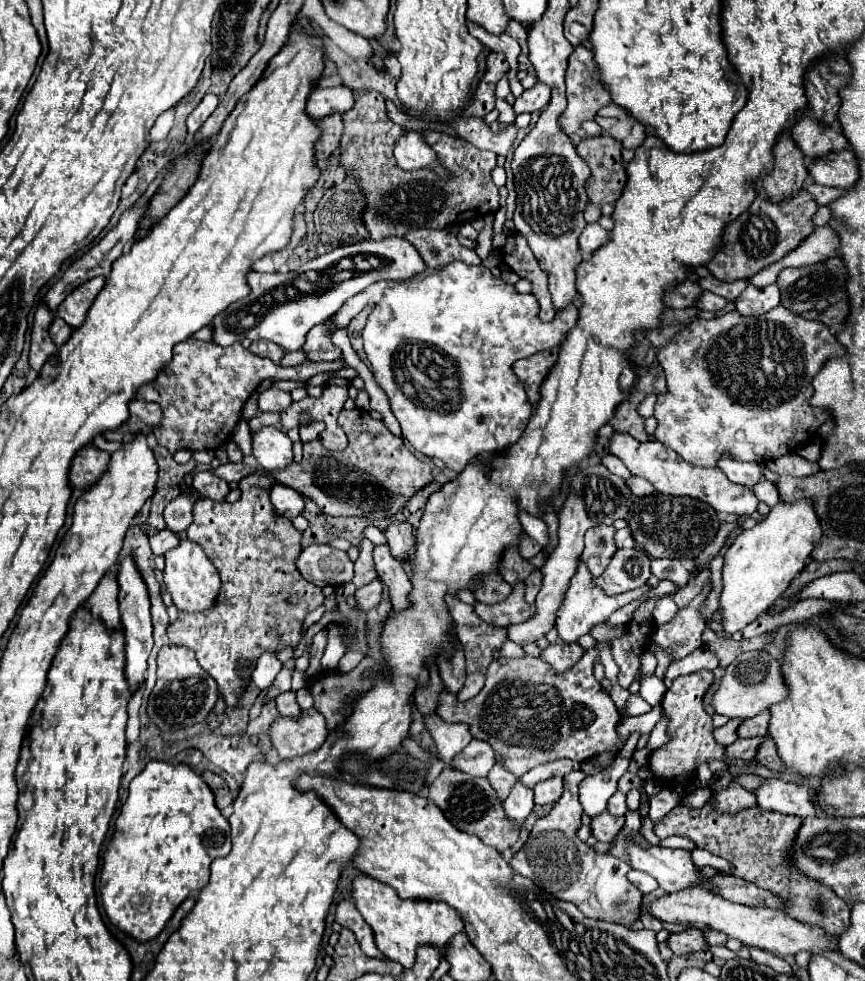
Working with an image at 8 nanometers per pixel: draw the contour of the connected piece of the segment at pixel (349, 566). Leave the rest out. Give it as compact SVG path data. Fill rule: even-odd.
M310 545L298 557L298 571L318 587L346 585L354 577L354 561L330 545Z

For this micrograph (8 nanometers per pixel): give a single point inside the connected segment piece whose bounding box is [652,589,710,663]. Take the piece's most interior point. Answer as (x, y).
(681, 636)

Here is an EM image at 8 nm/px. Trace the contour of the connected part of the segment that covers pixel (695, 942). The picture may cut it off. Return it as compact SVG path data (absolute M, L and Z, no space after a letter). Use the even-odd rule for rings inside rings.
M686 929L682 933L674 933L674 935L670 935L668 941L670 941L670 949L676 955L688 955L688 953L708 949L708 943L704 939L704 931L700 931L700 929Z

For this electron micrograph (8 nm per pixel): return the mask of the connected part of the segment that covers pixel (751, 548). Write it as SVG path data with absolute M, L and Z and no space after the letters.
M796 499L794 503L778 501L766 519L736 537L724 555L726 561L722 569L724 589L720 595L720 609L726 633L740 631L784 595L790 581L798 577L810 561L810 553L818 539L822 539L822 527L818 523L814 503L808 499Z

